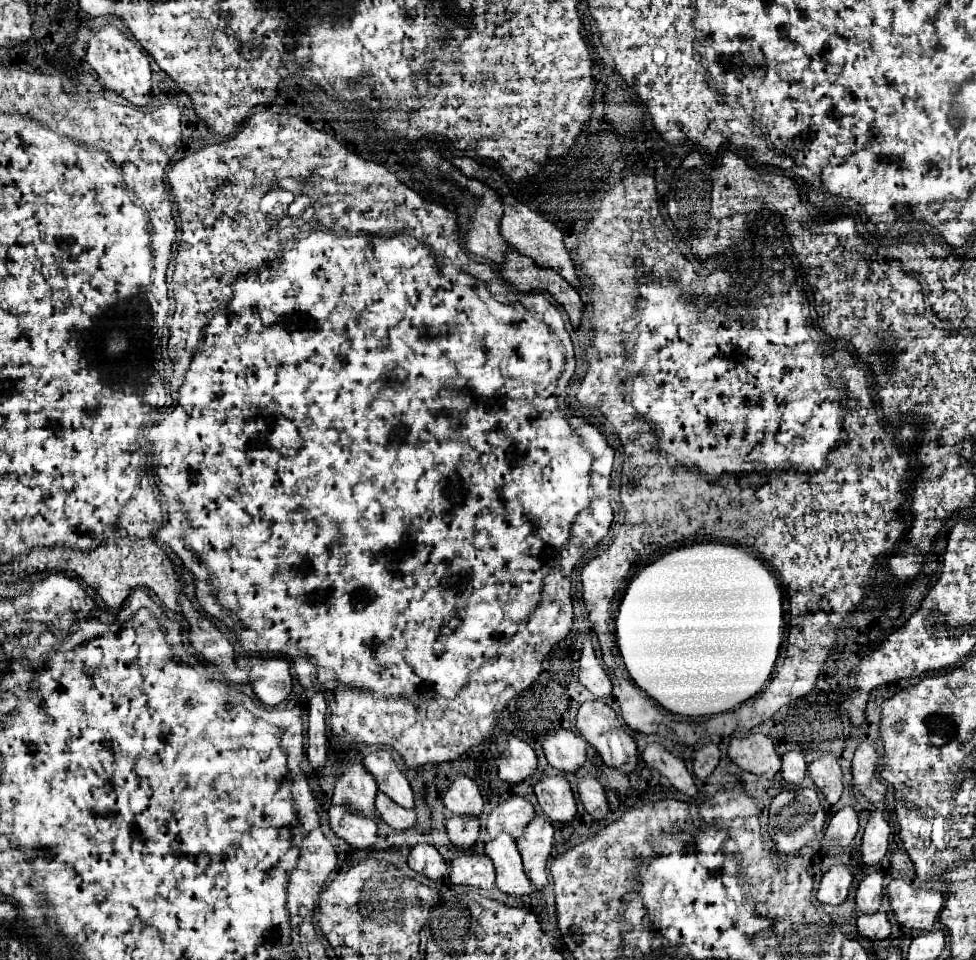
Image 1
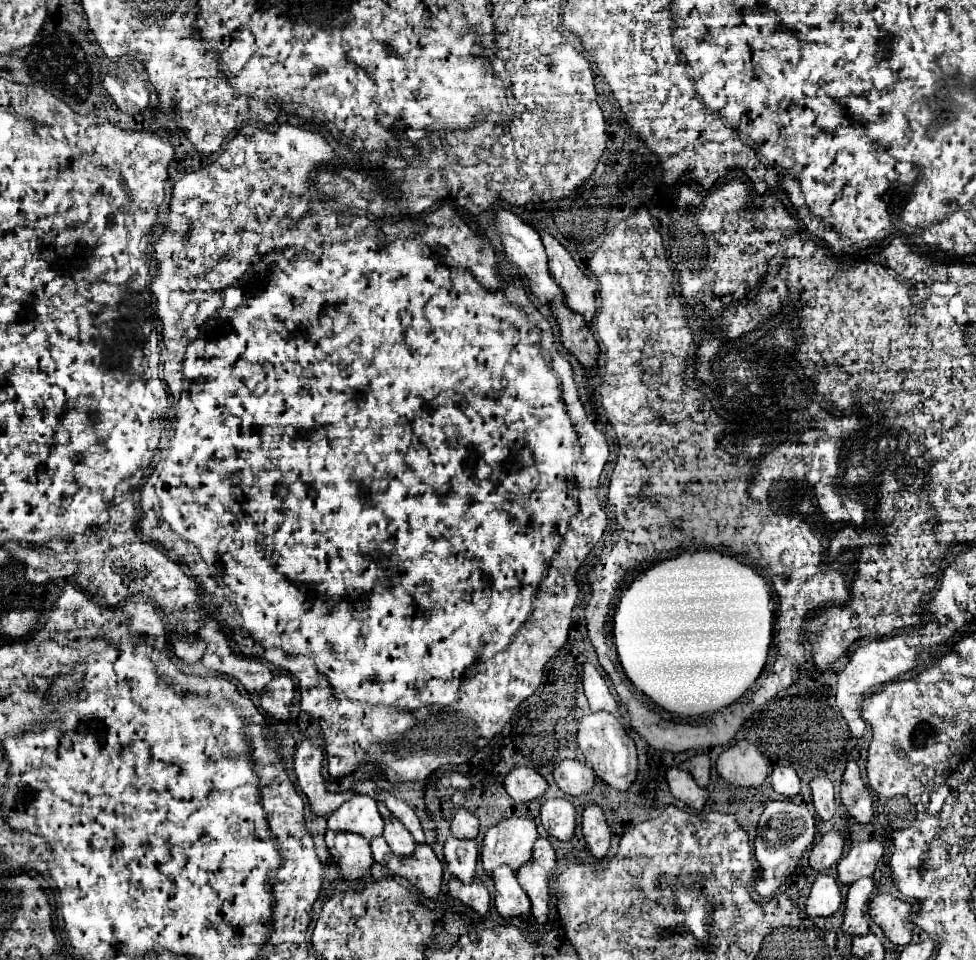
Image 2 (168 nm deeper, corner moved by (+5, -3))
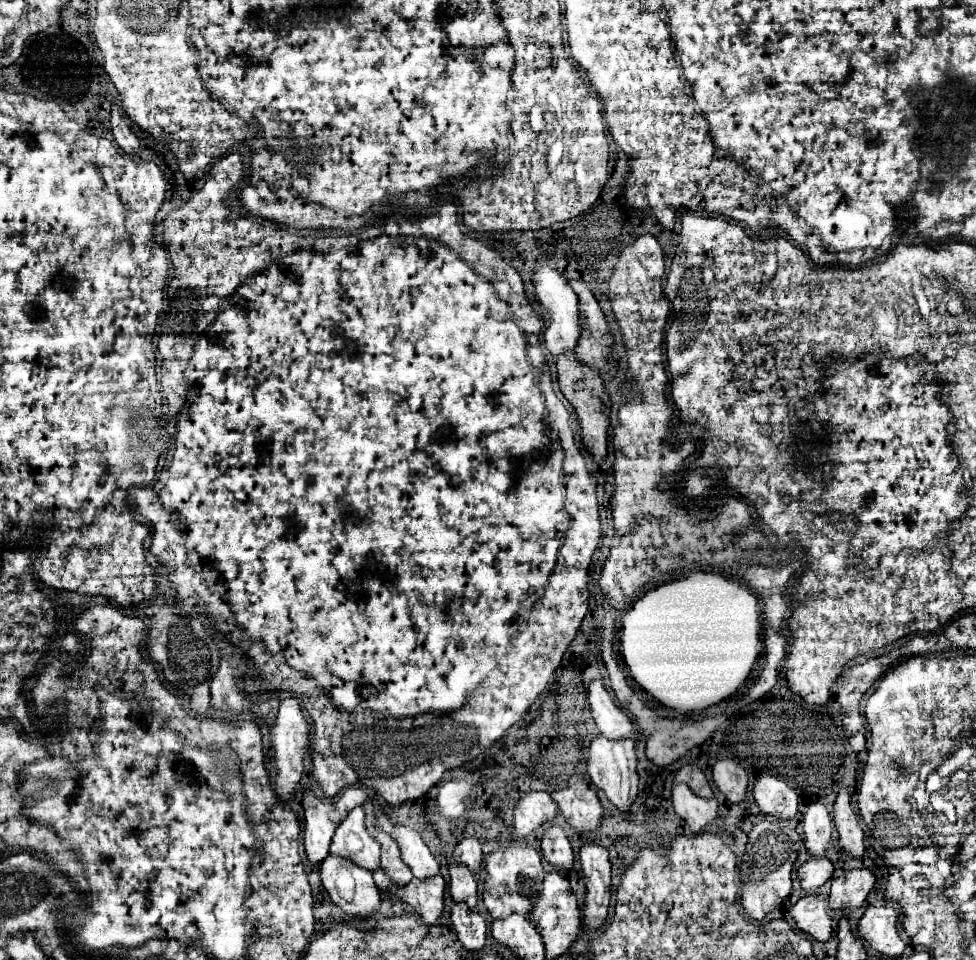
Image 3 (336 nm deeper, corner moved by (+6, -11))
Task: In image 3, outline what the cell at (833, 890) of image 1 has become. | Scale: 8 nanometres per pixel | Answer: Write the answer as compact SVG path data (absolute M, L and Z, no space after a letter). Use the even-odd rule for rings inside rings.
M821 894L803 896L791 910L797 928L811 934L815 940L829 940L833 934L833 920L827 912L827 898Z

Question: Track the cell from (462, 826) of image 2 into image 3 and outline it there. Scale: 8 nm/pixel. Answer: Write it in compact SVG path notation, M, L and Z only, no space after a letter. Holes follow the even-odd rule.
M463 838L453 852L453 858L461 864L467 864L471 868L471 872L477 872L481 862L483 862L483 854L481 854L481 842L477 838Z

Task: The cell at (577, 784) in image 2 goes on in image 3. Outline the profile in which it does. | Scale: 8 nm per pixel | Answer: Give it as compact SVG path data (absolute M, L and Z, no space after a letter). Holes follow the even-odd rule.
M577 782L573 786L553 792L551 798L557 802L559 810L575 828L575 832L581 834L597 830L603 816L603 808L593 788L589 788L583 782Z

